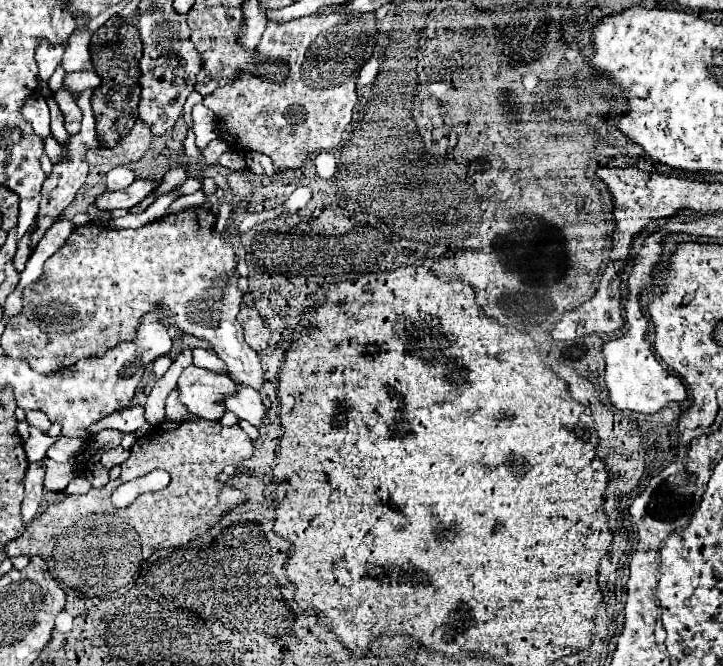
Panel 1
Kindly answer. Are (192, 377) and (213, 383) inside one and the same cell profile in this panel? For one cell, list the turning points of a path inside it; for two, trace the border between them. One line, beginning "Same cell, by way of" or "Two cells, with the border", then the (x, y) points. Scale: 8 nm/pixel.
Same cell, by way of (203, 377)

